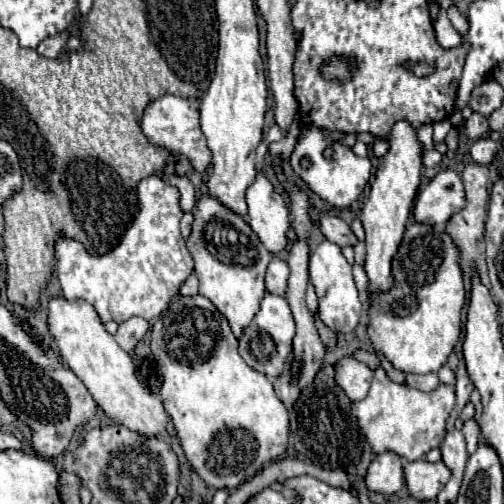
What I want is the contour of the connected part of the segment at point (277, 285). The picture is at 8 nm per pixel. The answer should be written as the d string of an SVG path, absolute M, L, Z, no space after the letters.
M272 257L266 269L266 291L274 295L284 295L288 283L288 263L280 257Z

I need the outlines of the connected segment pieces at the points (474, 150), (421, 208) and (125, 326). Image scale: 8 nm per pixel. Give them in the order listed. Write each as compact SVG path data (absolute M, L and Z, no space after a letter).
M482 137L482 139L476 139L474 145L470 147L470 155L476 163L482 163L482 165L490 165L494 161L498 153L498 143L488 139L488 137Z
M440 171L416 197L414 219L426 225L444 225L464 207L462 179L454 171Z
M132 317L124 323L120 323L118 331L116 331L116 343L124 349L124 351L132 351L136 347L136 343L146 335L146 331L150 329L148 321L142 319L142 317Z

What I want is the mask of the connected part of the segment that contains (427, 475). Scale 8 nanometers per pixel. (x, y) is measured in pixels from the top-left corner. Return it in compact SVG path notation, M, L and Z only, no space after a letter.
M418 459L404 467L404 477L406 477L408 489L410 489L412 497L416 497L420 501L436 499L440 489L448 483L450 475L452 475L450 469L442 461L430 463L426 459Z

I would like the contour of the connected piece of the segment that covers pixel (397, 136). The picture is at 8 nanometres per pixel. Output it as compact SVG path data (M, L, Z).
M400 119L392 125L390 135L388 135L390 149L384 155L382 163L378 165L374 183L370 185L370 195L364 201L362 207L362 223L366 231L366 273L370 279L368 285L368 295L376 295L376 291L388 291L392 287L392 275L390 275L390 265L392 257L398 251L398 245L402 241L406 221L410 217L410 207L416 197L418 185L420 185L420 171L422 171L422 157L424 157L424 147L418 141L416 129L406 121Z

